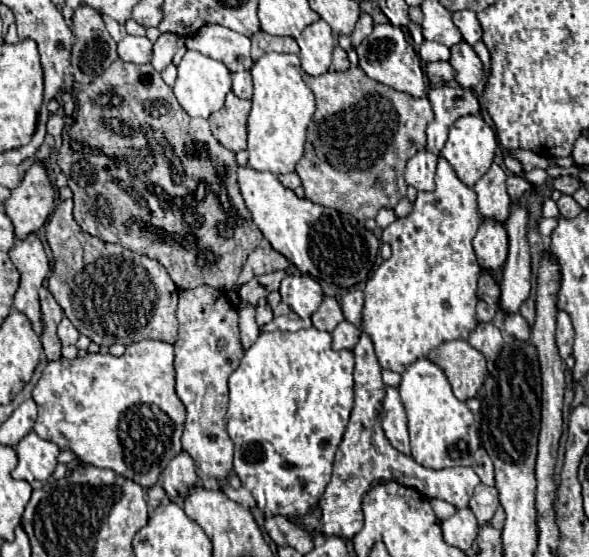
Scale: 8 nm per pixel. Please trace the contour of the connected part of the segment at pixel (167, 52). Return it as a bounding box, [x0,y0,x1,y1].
[151,34,179,70]

